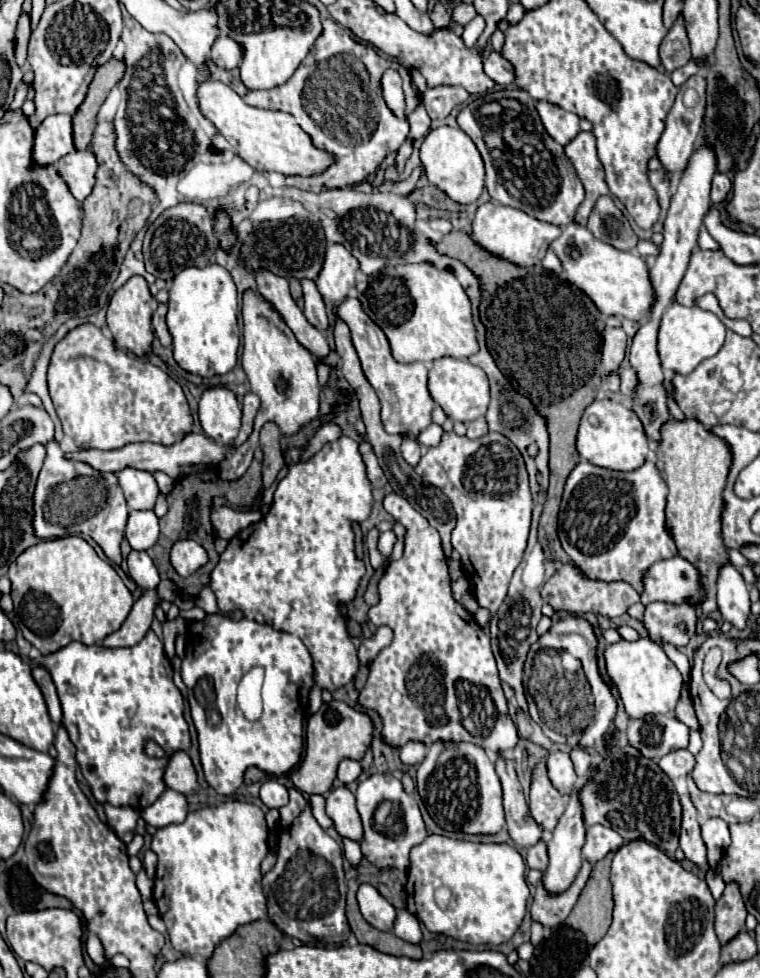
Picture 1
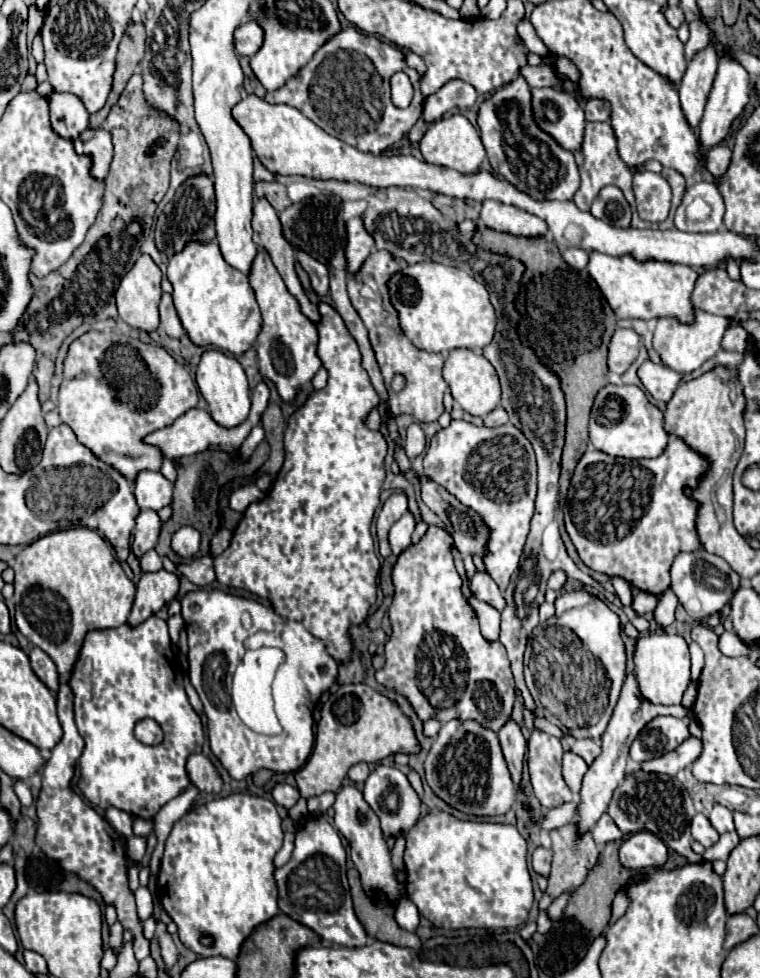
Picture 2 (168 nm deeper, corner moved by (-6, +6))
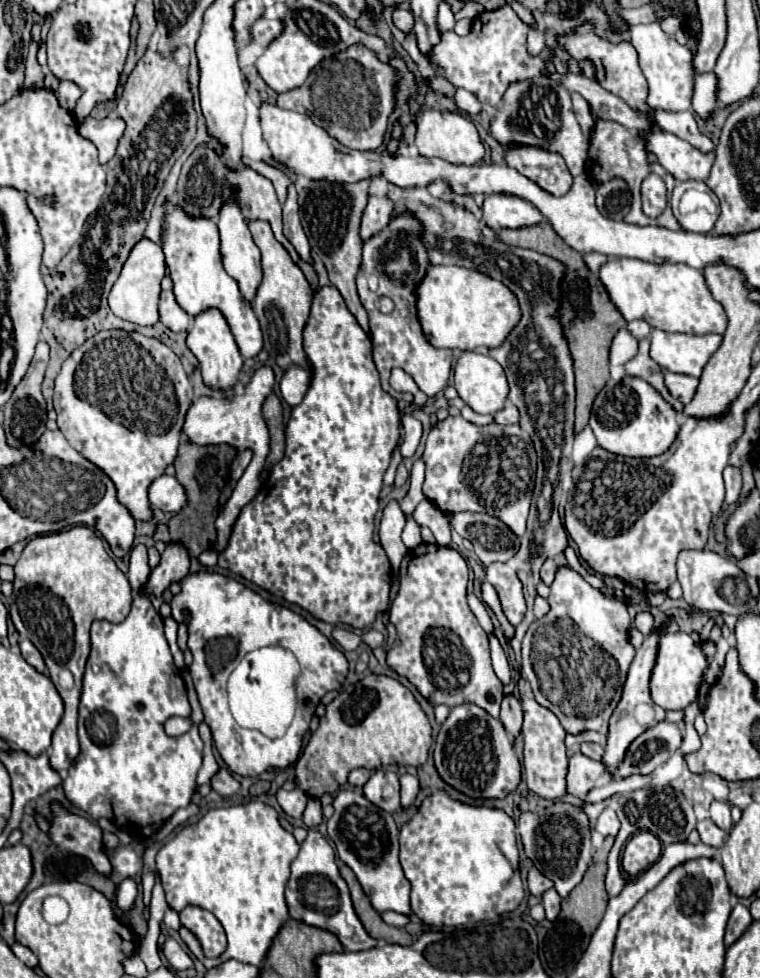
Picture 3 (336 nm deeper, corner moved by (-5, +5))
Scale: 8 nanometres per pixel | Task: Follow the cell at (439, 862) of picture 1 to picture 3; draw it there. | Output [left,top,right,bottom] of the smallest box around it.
[399,791,523,925]

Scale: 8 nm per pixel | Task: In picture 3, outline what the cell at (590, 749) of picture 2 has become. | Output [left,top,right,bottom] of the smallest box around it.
[581,743,603,761]

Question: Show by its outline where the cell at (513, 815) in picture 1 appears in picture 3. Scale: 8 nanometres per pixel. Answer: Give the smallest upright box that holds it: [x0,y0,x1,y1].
[501,695,523,741]

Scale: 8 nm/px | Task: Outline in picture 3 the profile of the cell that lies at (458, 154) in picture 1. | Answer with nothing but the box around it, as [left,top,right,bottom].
[415,109,485,165]

